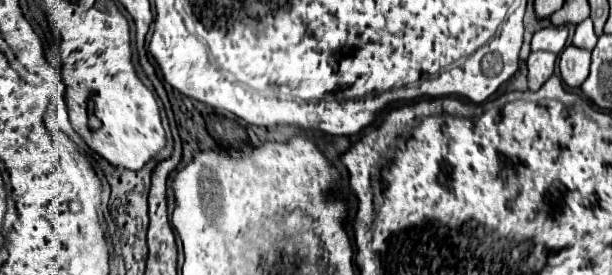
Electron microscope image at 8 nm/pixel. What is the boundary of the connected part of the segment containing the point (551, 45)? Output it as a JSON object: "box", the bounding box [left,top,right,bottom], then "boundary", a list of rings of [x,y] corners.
{"box":[532,26,568,54],"boundary":[[[556,26],[542,28],[532,38],[532,52],[548,50],[548,52],[560,54],[564,50],[566,38],[568,38],[568,28],[566,26],[560,26],[560,28],[556,28]]]}

